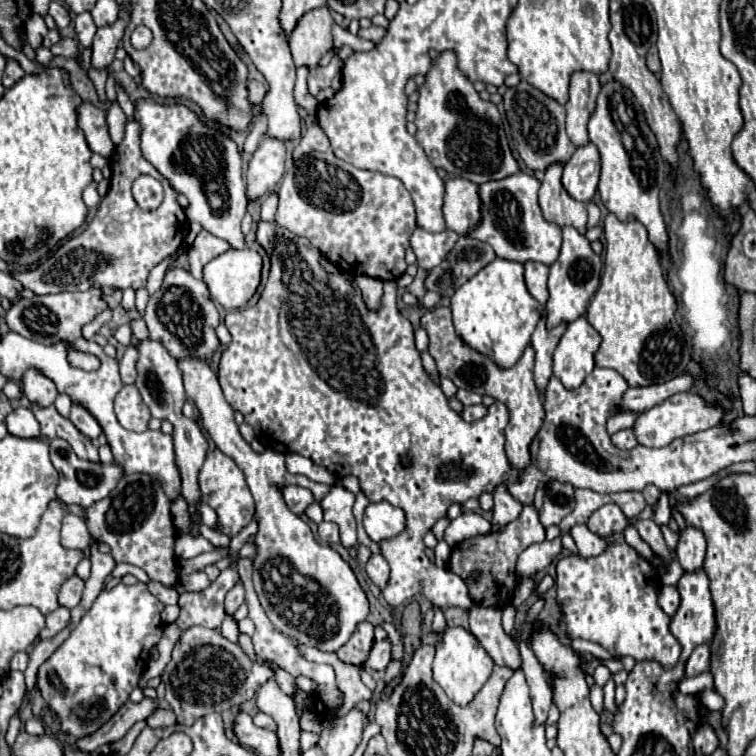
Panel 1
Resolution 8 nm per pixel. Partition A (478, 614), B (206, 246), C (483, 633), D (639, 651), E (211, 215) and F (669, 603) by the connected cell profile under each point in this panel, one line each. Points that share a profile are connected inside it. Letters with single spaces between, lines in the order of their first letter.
A C
B
D
E
F

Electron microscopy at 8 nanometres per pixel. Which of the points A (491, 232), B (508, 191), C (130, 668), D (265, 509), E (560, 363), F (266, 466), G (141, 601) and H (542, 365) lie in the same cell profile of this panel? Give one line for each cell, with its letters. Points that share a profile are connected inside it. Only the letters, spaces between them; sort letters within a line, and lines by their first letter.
A B
C G
D F
E
H

